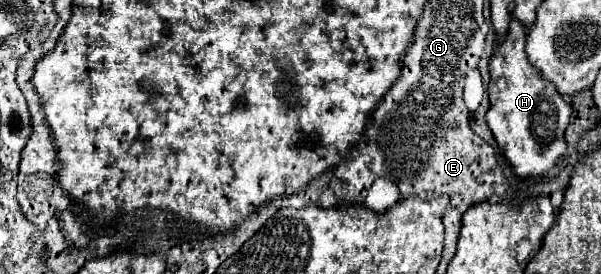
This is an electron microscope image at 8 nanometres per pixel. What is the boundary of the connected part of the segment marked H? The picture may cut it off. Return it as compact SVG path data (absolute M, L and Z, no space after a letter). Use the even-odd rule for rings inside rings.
M512 20L506 42L496 46L492 60L488 64L490 68L490 110L486 114L486 122L500 146L504 146L504 156L512 164L512 170L518 178L530 178L530 176L542 176L548 174L552 168L558 166L558 160L566 152L566 128L570 124L572 106L552 88L552 84L546 84L542 76L536 76L536 68L528 64L526 58L526 30L518 20Z

